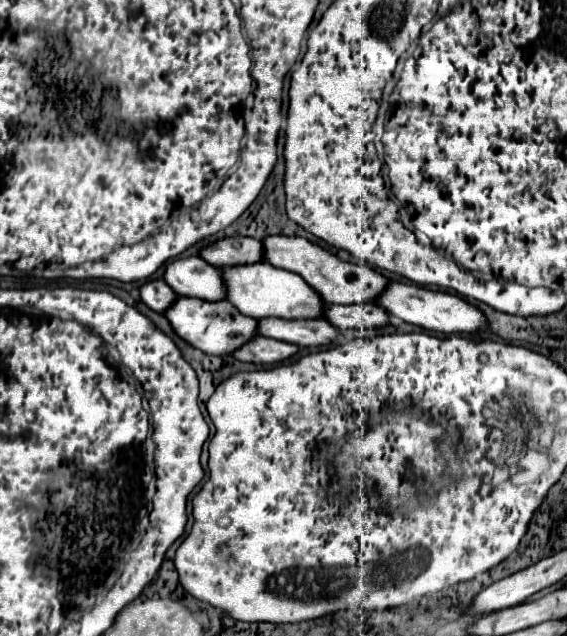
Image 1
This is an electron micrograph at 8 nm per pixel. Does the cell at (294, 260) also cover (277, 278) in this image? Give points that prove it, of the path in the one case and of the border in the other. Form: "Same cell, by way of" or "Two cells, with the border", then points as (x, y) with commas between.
Two cells, with the border (262, 260), (270, 263), (273, 267), (286, 269), (301, 276), (305, 283), (312, 287), (324, 302)

